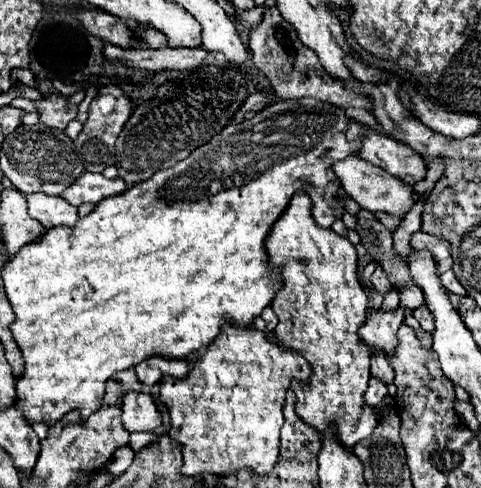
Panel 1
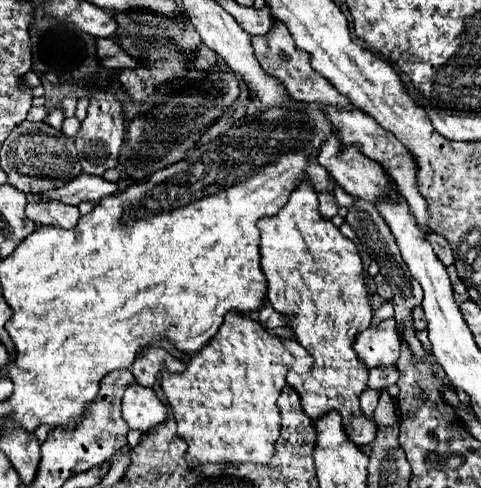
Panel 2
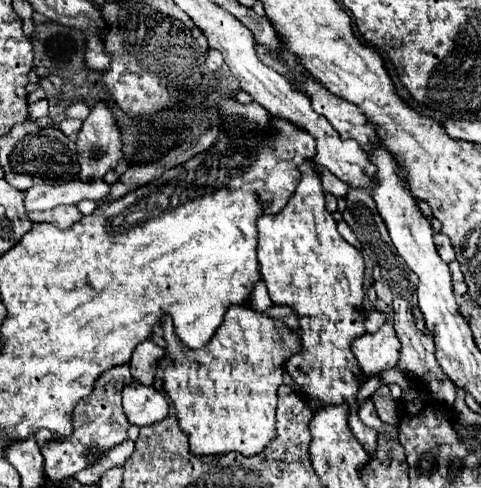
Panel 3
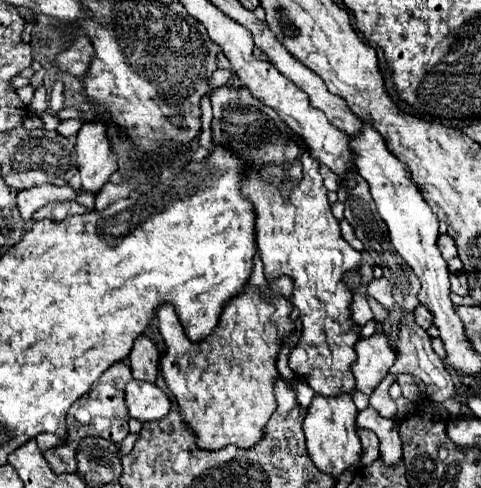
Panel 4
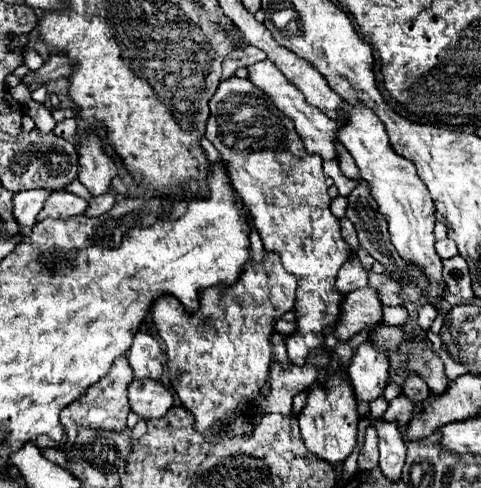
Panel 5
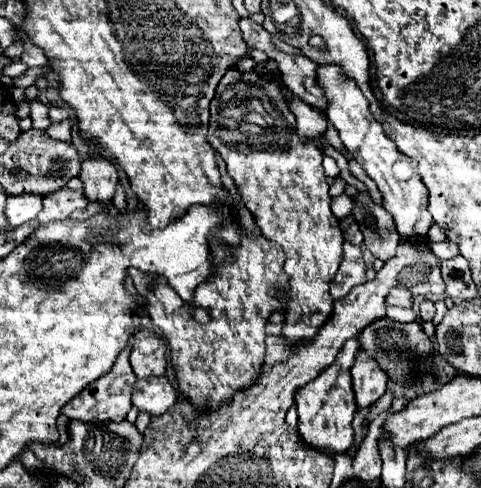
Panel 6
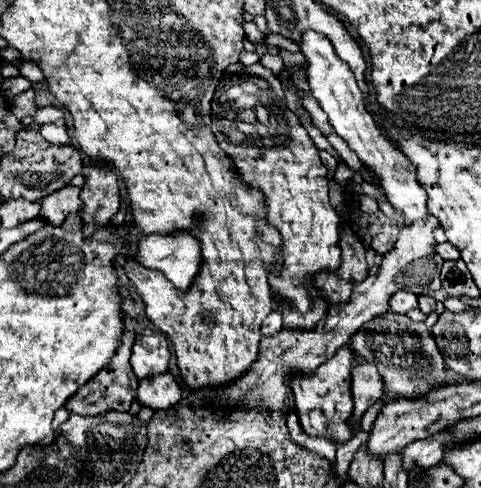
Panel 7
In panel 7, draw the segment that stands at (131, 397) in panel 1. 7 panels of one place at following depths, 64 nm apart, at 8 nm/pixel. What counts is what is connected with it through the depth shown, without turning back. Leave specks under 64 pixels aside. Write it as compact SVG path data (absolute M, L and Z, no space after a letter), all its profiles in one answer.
M162 372L160 376L148 376L140 380L136 398L140 400L140 404L154 410L168 410L180 402L182 388L170 372Z

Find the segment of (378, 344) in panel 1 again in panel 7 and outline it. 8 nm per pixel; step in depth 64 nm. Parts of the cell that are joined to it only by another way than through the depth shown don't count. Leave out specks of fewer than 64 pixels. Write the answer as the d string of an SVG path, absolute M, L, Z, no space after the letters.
M356 360L356 366L352 368L352 398L354 398L354 410L348 418L348 424L354 426L362 414L370 408L370 404L382 400L384 388L382 378L374 364L368 364L364 360Z

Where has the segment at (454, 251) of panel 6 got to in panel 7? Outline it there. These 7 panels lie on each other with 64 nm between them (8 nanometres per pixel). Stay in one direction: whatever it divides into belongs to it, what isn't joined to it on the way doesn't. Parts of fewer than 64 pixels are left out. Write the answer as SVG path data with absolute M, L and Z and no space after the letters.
M450 242L436 244L436 252L438 252L444 260L458 260L458 258L460 258L460 252L458 252Z

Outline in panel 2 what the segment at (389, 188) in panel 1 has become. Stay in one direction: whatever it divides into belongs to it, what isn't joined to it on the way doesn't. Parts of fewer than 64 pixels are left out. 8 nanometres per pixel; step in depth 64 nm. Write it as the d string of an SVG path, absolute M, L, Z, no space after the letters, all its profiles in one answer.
M330 134L322 142L320 154L318 154L318 162L352 196L360 196L360 198L366 198L370 202L378 202L378 198L382 198L382 196L388 194L388 182L390 182L390 178L386 176L386 172L382 170L382 166L376 164L374 160L368 160L368 156L360 154L356 146L344 146L336 134Z

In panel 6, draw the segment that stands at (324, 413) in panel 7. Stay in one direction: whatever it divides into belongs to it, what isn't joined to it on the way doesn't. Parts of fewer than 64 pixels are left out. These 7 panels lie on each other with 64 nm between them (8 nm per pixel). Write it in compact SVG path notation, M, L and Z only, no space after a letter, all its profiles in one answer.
M348 340L338 352L336 360L328 368L324 368L324 372L320 372L316 380L296 390L294 400L298 408L298 432L304 438L304 442L312 448L326 450L330 454L340 454L346 452L354 440L352 418L356 414L356 402L352 392L352 378L348 376L348 372L354 364L358 350L358 340Z

